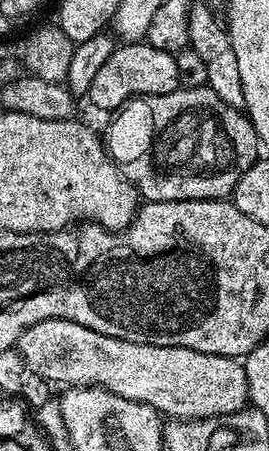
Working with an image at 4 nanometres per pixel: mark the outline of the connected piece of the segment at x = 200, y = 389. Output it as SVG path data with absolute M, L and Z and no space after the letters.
M48 319L28 327L18 336L16 348L27 369L48 383L63 381L66 387L96 385L124 399L151 405L170 419L203 421L248 405L246 366L237 357L208 355L188 347L128 343L64 319Z

